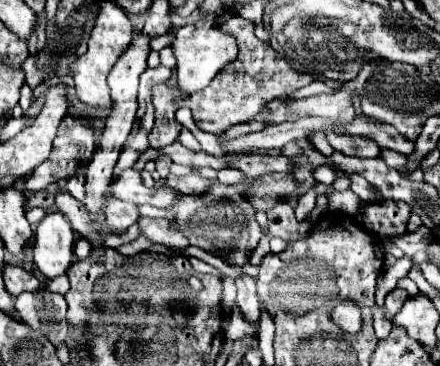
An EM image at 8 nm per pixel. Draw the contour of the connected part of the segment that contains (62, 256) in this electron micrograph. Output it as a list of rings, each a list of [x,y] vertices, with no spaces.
[[[55,211],[49,213],[35,231],[35,263],[43,275],[49,279],[55,279],[63,273],[67,273],[69,265],[75,259],[73,253],[75,247],[75,235],[71,223],[65,219],[63,213]]]

